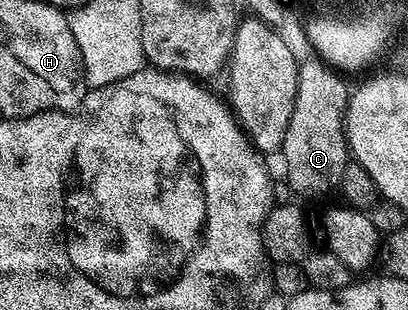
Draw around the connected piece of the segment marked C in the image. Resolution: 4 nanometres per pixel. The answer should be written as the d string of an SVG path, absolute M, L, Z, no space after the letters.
M315 60L300 61L294 111L286 127L282 150L284 165L288 168L288 185L304 197L324 197L331 189L333 192L339 186L342 171L350 160L348 137L344 134L350 85L323 60Z

